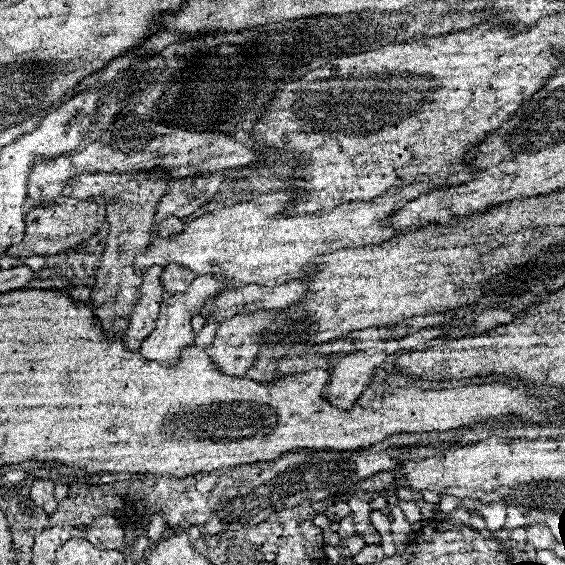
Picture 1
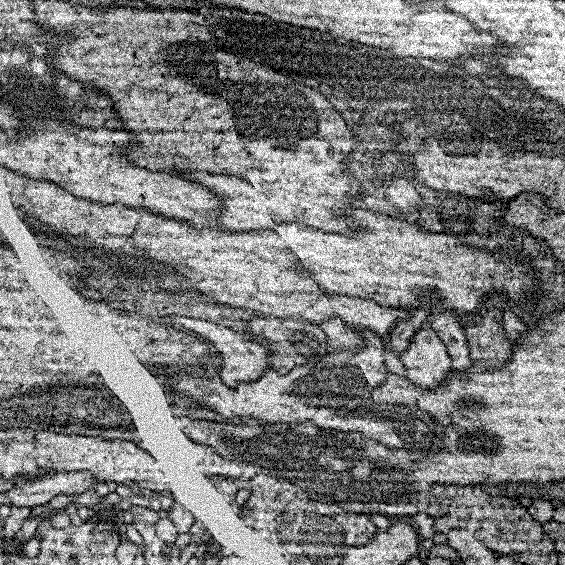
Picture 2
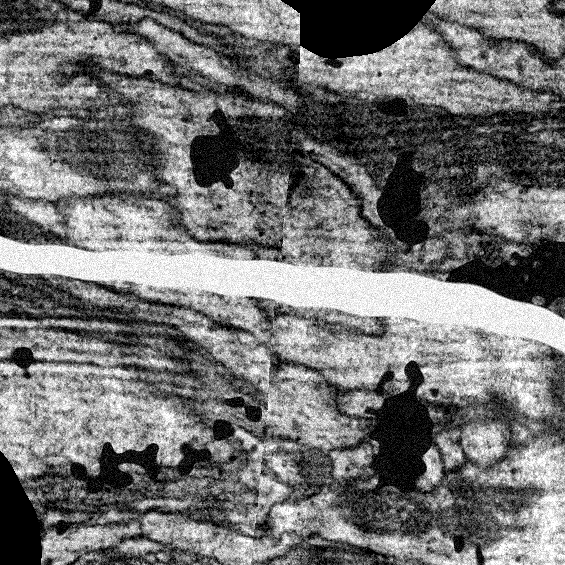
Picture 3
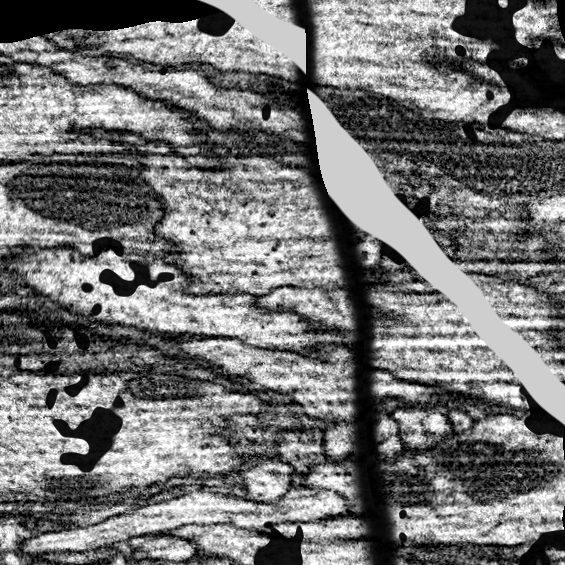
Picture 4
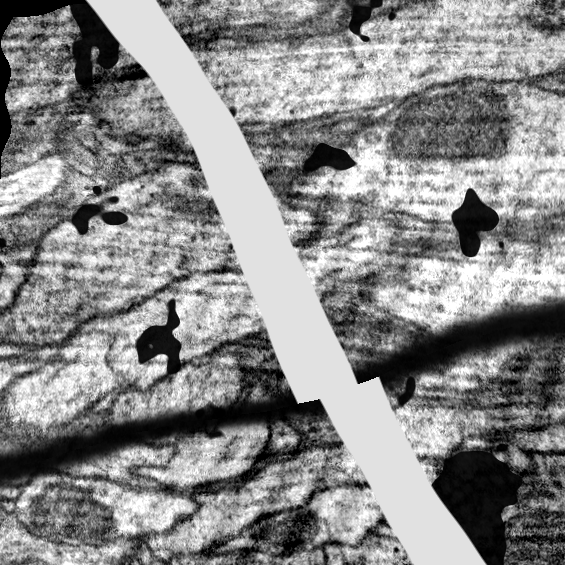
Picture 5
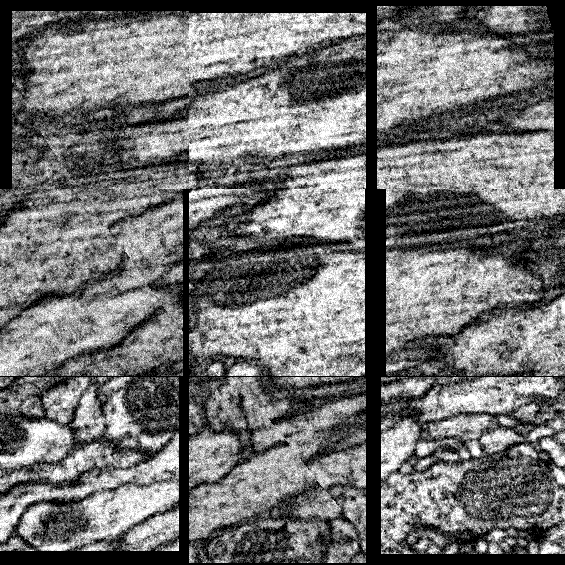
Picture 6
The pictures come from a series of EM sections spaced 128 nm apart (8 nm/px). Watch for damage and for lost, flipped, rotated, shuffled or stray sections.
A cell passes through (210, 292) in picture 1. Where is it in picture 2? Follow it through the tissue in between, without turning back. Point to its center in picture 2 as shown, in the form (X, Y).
(426, 361)

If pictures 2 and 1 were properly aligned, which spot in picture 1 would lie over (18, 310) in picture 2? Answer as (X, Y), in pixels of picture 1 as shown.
(526, 320)

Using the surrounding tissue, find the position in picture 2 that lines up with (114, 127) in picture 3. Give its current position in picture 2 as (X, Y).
(111, 68)

